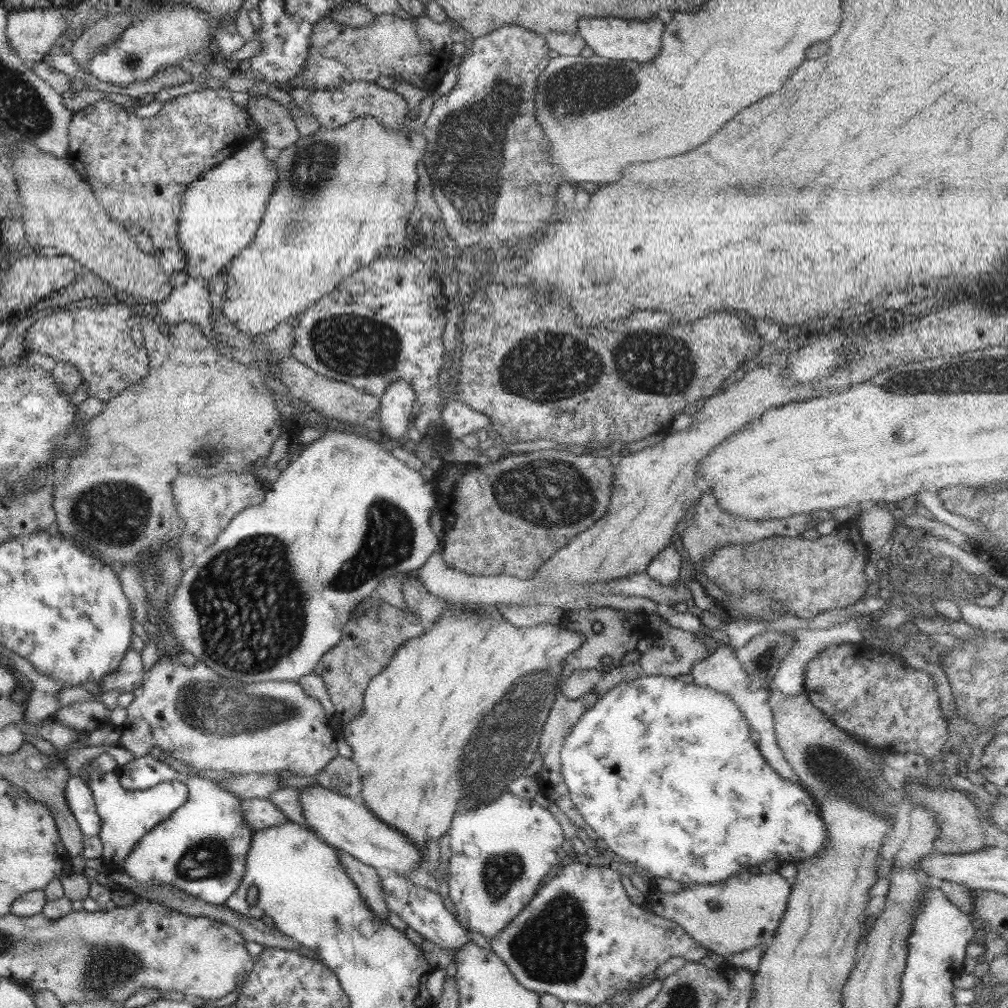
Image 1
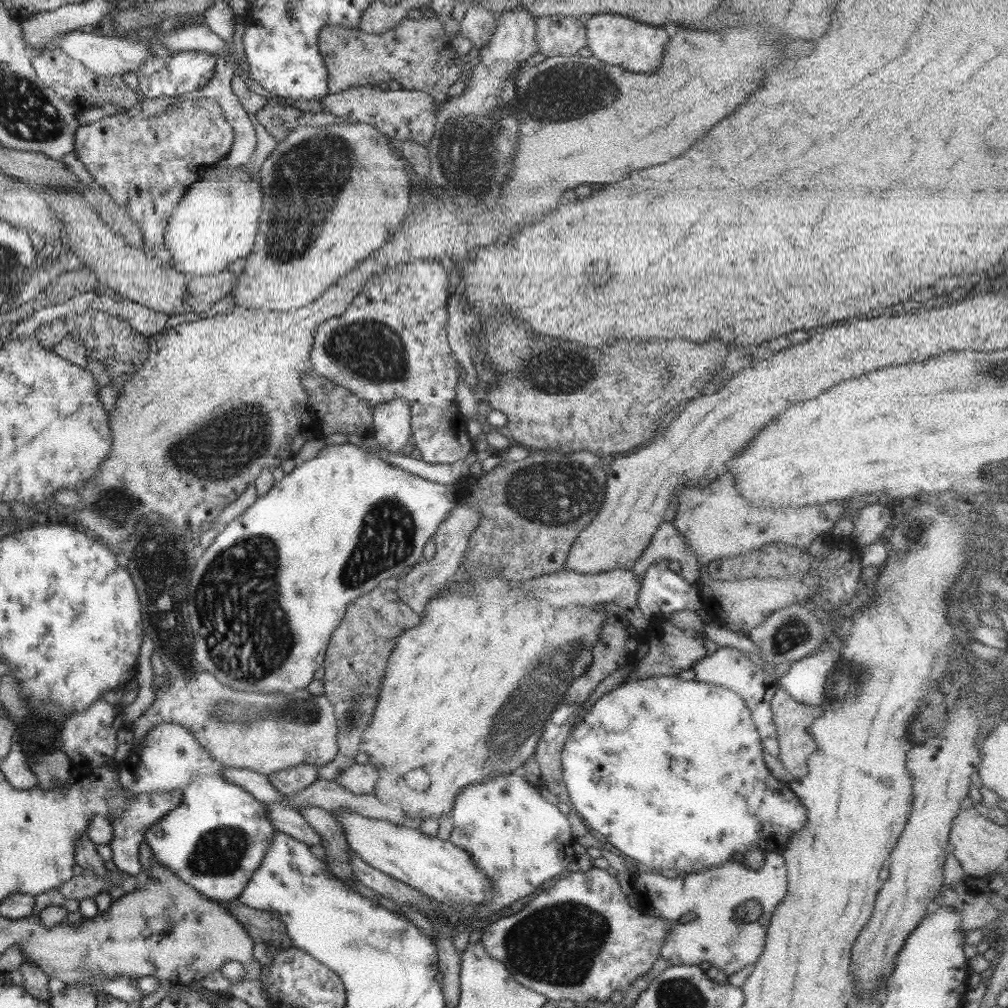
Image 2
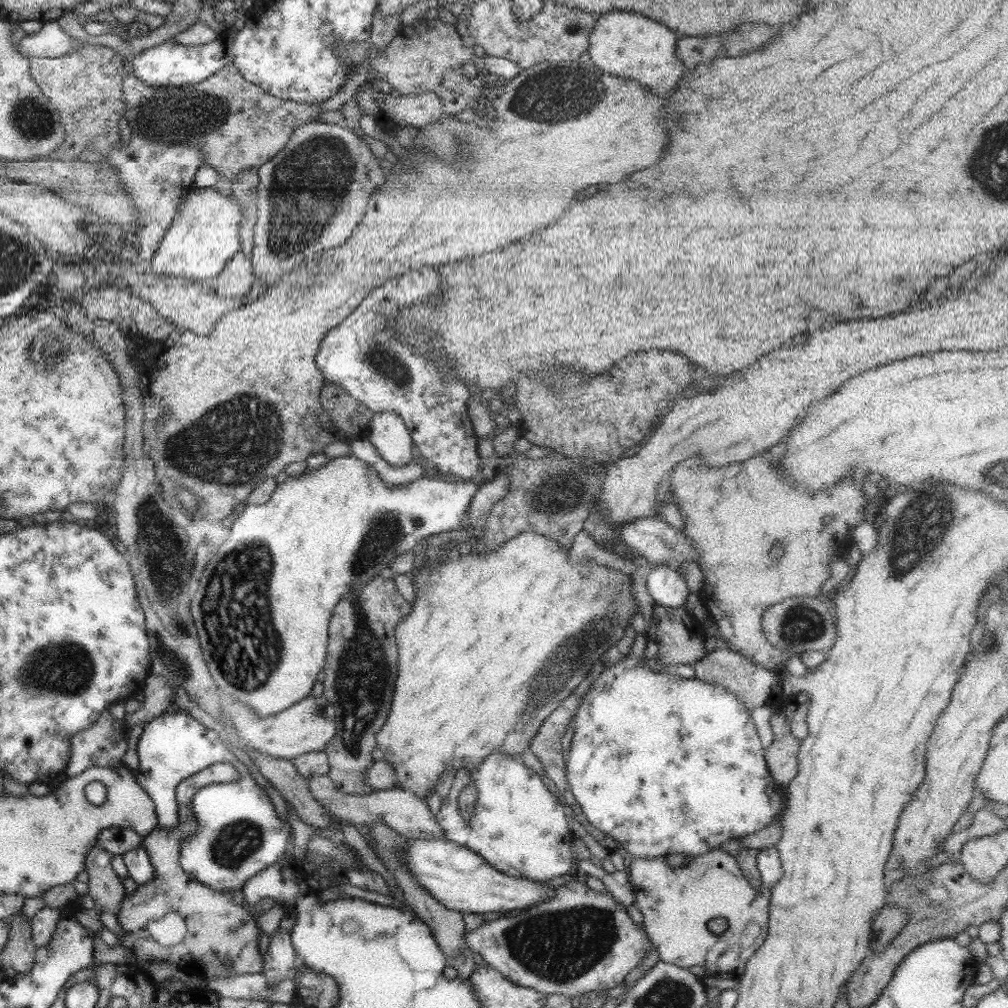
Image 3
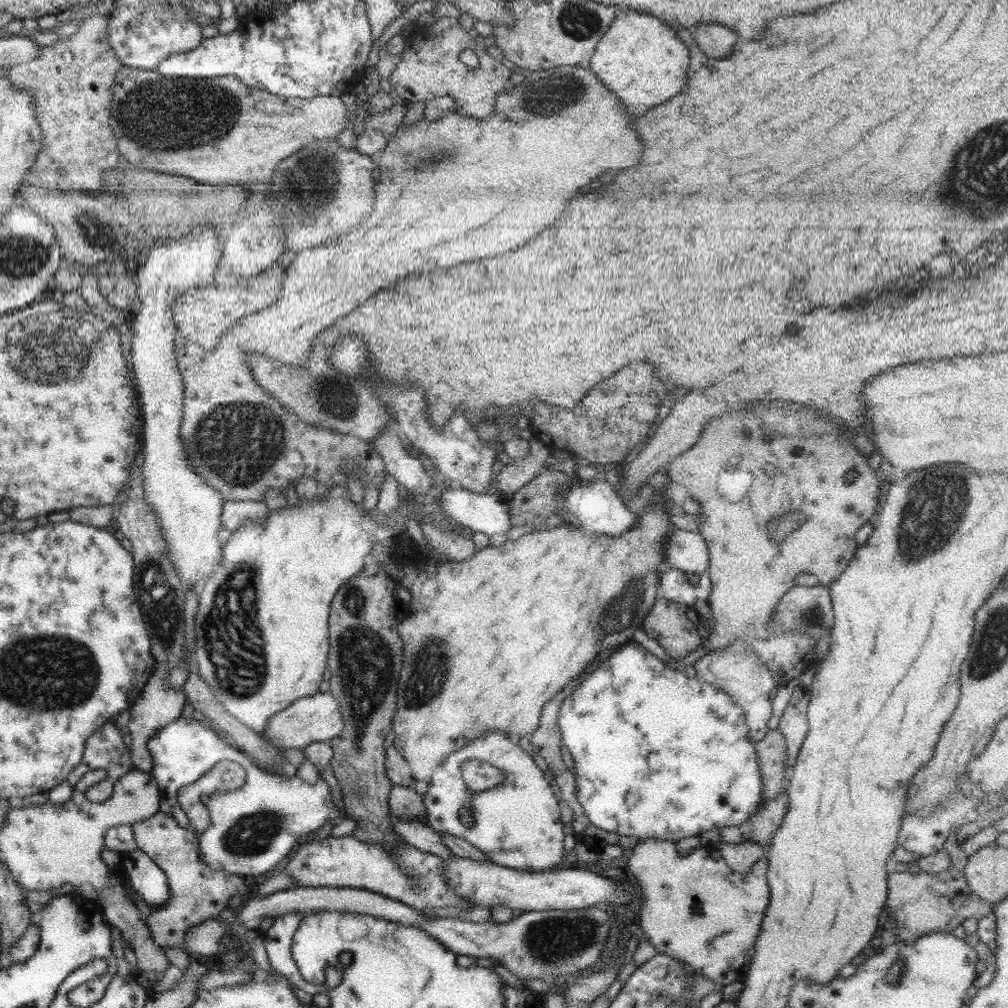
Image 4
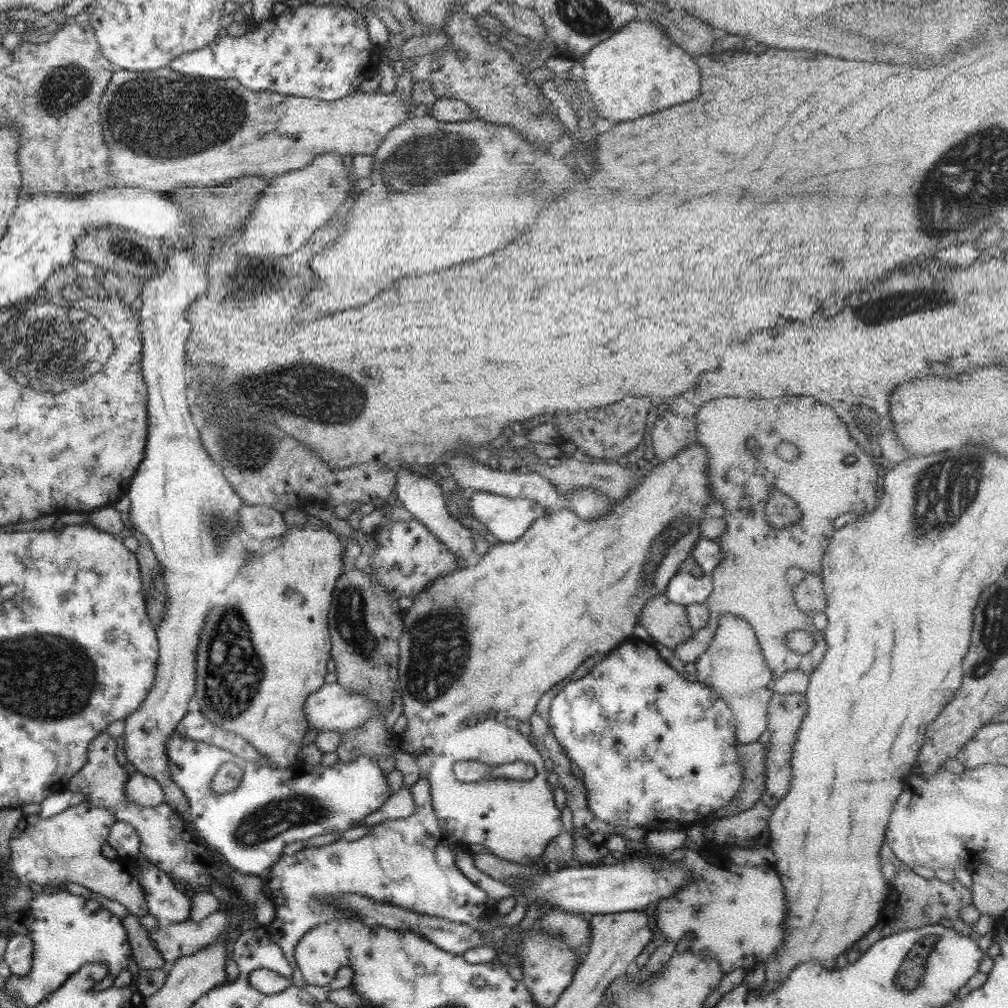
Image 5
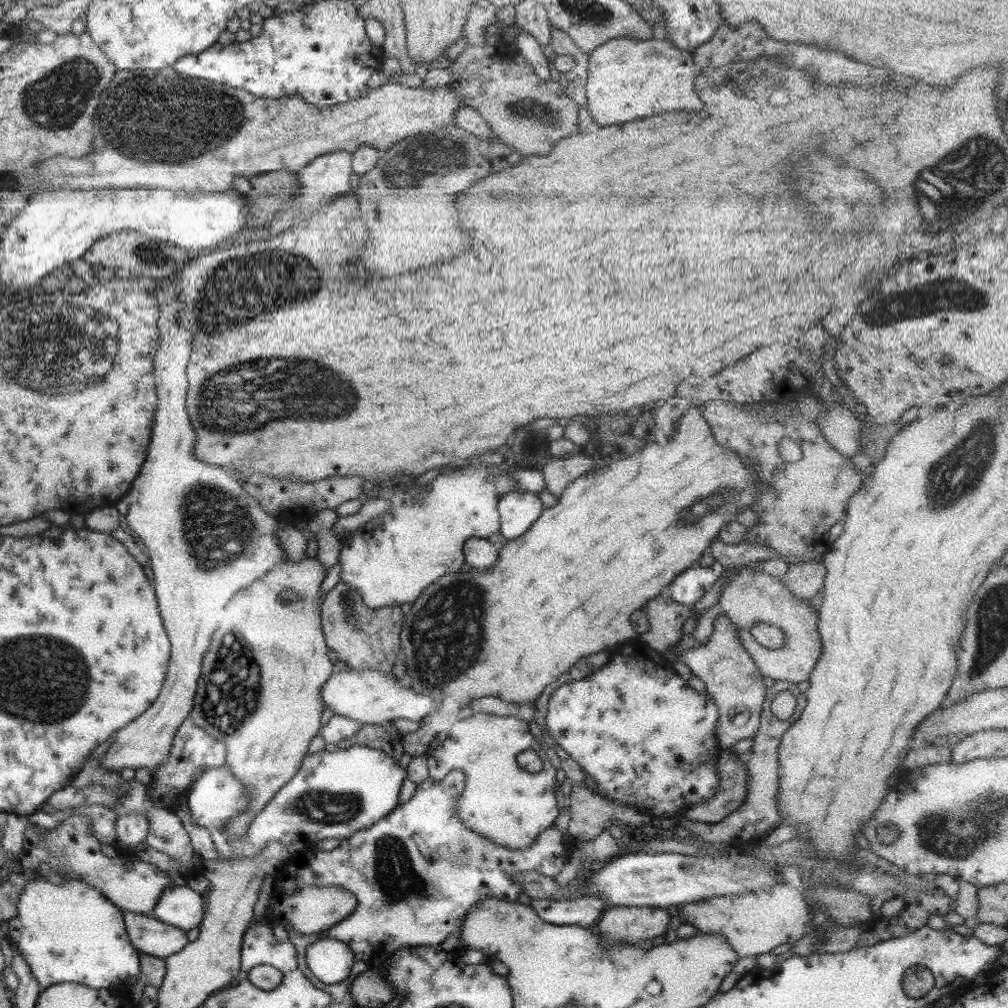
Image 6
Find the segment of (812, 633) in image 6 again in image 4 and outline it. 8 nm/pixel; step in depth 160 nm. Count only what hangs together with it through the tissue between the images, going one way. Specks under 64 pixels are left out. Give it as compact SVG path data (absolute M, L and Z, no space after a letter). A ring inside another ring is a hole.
M761 401L755 402L754 405L760 405L761 407L766 407L768 404L772 404L774 408L786 408L784 412L790 411L793 413L808 413L810 416L818 414L820 417L826 417L831 420L831 424L834 422L836 428L848 428L848 430L841 430L843 433L840 434L840 437L833 442L824 441L824 438L820 434L812 434L808 437L802 438L788 438L788 436L782 436L782 438L766 438L767 432L765 432L762 419L759 416L753 414L753 410L737 410L738 414L734 416L721 416L720 418L711 418L712 422L707 424L707 427L701 431L699 439L696 441L696 444L689 448L686 452L683 452L680 455L680 458L675 463L670 463L665 467L664 473L668 476L670 482L681 483L682 486L686 487L690 493L690 496L698 501L700 506L700 512L697 514L699 516L699 530L701 538L704 538L706 541L707 547L709 548L709 567L708 567L708 576L711 578L713 592L707 598L708 604L710 605L713 617L711 618L711 628L712 633L708 637L708 641L700 645L706 647L709 651L716 651L741 640L742 642L747 642L748 646L762 659L762 662L766 662L766 666L772 672L774 680L777 681L779 688L785 687L785 685L796 678L800 678L800 675L804 673L807 669L808 662L804 661L804 658L808 652L815 652L816 655L816 644L818 640L814 640L811 636L807 634L802 634L801 632L775 632L771 630L769 626L769 620L771 614L773 613L774 607L777 602L780 602L780 599L785 595L795 584L796 576L802 574L802 572L807 572L808 574L814 574L817 576L819 582L822 585L829 585L833 580L836 580L840 573L843 571L843 568L846 568L846 565L852 560L852 555L857 547L857 541L855 540L856 531L859 527L864 526L869 521L874 521L874 515L876 513L876 506L878 506L878 494L880 494L878 488L878 479L876 479L876 472L870 468L868 464L868 458L865 458L863 455L858 453L858 449L855 446L852 446L852 430L845 424L842 423L842 420L839 420L836 416L830 415L830 412L817 412L813 408L807 408L803 404L796 404L790 402L774 402L770 401ZM726 472L746 472L746 476L750 476L750 480L746 480L746 476L742 476L742 484L738 484L738 496L734 496L734 484L726 484L726 492L722 492L722 485L725 481ZM787 512L797 512L801 513L802 517L805 517L805 521L802 524L798 525L798 528L791 530L790 533L782 540L782 543L774 544L770 539L770 528L768 523L771 519L774 519L775 516L784 516Z

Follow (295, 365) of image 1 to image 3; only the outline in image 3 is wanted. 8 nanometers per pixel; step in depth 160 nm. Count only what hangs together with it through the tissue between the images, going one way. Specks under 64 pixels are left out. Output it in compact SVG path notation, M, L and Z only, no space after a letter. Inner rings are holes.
M325 382L320 389L319 401L339 430L360 437L367 434L374 412L352 398L340 385Z

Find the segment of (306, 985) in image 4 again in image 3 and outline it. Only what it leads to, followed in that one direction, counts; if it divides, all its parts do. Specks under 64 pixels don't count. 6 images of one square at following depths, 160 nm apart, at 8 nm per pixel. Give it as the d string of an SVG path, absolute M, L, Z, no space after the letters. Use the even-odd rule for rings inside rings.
M285 923L275 934L270 935L268 951L264 956L262 955L262 973L267 982L277 984L286 979L295 981L299 959L292 944L292 930L289 926Z

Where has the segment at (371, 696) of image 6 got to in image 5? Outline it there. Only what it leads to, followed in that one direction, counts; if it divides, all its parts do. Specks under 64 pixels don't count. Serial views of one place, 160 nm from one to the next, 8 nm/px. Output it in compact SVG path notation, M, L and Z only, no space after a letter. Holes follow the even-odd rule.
M338 682L333 684L324 684L317 692L310 694L306 705L303 706L306 721L310 725L309 731L346 733L354 728L361 727L366 720L379 713L379 706L372 703L368 697L354 693L350 689L342 687Z

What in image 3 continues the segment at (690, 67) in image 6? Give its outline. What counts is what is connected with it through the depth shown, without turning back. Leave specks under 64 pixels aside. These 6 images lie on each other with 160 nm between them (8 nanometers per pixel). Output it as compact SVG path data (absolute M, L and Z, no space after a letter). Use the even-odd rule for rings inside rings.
M614 12L602 14L592 36L590 36L588 52L591 61L602 71L623 79L638 81L643 87L650 88L650 92L664 96L686 74L686 68L677 56L676 34L670 28L628 12Z

